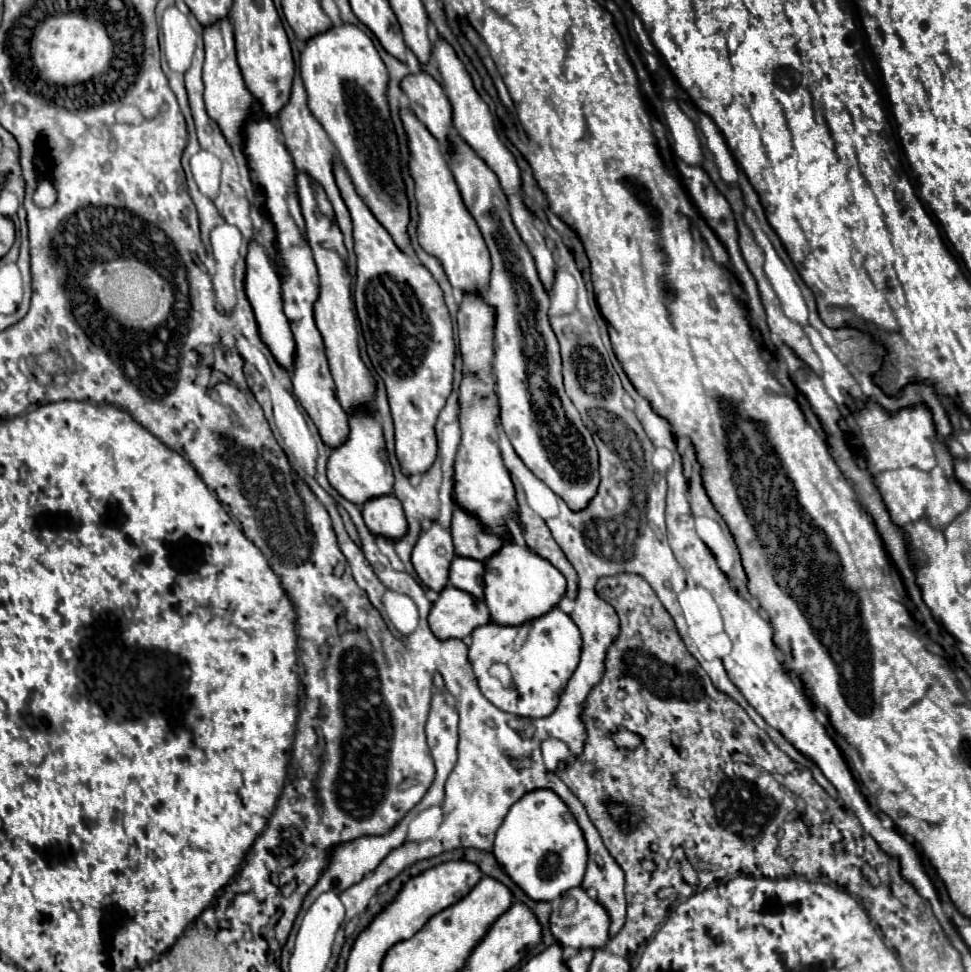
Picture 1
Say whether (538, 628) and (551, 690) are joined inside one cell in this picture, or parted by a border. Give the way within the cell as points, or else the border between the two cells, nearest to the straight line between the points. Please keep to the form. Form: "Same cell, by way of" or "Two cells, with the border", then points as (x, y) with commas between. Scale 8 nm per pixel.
Same cell, by way of (536, 641), (548, 676)

